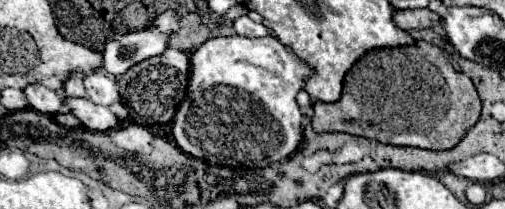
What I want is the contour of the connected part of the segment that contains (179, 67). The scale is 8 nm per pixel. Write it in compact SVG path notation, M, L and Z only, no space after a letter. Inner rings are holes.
M169 48L161 56L143 60L117 78L119 92L123 98L121 104L125 108L131 108L129 116L141 126L165 124L175 116L179 104L185 98L187 84L189 84L189 70L191 70L189 52L175 50L175 48Z

